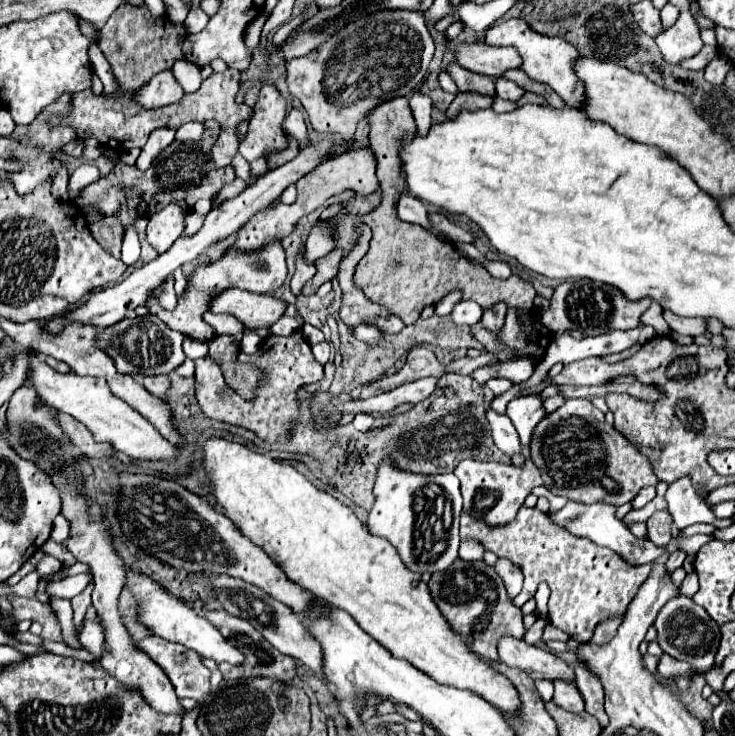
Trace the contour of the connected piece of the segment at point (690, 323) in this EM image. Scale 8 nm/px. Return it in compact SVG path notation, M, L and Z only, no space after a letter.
M663 312L665 322L669 324L669 328L677 334L687 334L687 336L695 336L695 318L681 318L673 312Z

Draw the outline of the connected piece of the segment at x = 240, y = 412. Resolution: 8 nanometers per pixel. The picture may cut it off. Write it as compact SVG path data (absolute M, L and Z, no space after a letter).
M295 332L289 338L273 336L271 346L261 350L261 354L239 354L239 362L251 362L265 370L267 380L257 388L257 398L247 402L243 400L229 384L223 384L223 372L219 362L215 362L209 354L195 360L195 388L197 400L205 416L213 420L221 420L233 426L247 428L255 432L265 442L289 442L291 426L299 422L299 398L297 392L305 384L319 382L323 378L323 366L313 358L309 342L303 338L301 332Z

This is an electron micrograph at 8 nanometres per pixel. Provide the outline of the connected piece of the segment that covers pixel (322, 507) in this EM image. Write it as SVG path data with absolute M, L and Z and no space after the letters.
M223 438L205 442L205 468L211 476L211 490L217 498L217 504L225 510L227 518L231 518L231 522L251 542L261 546L293 582L313 592L317 598L325 598L331 606L349 612L355 622L393 656L411 662L439 684L471 690L505 714L515 716L521 710L521 698L513 682L499 670L491 668L489 662L481 660L481 656L477 656L469 644L459 634L455 634L433 602L429 586L421 580L421 574L411 572L401 562L397 550L393 550L385 538L373 536L367 526L351 512L351 508L341 504L335 496L315 488L291 464L275 462L243 444L227 442Z

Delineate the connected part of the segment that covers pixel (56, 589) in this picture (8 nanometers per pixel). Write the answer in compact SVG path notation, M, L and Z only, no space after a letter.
M85 572L85 574L79 574L79 576L69 576L65 580L59 580L59 582L53 582L47 586L47 594L53 596L61 596L61 598L73 598L77 594L81 594L89 584L93 582L93 576L91 572Z

